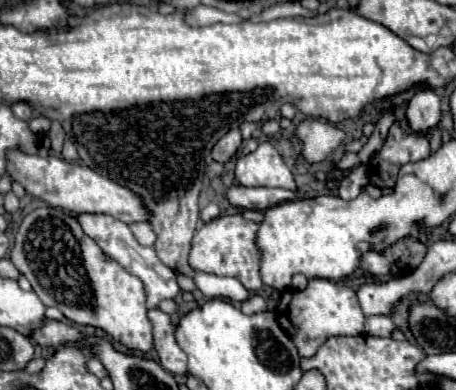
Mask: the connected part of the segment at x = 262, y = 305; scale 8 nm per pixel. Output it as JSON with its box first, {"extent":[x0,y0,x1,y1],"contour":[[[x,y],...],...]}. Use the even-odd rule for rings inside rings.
{"extent":[240,295,268,313],"contour":[[[252,295],[248,301],[240,303],[240,309],[242,309],[242,313],[264,313],[264,311],[268,311],[268,303],[260,295]]]}

